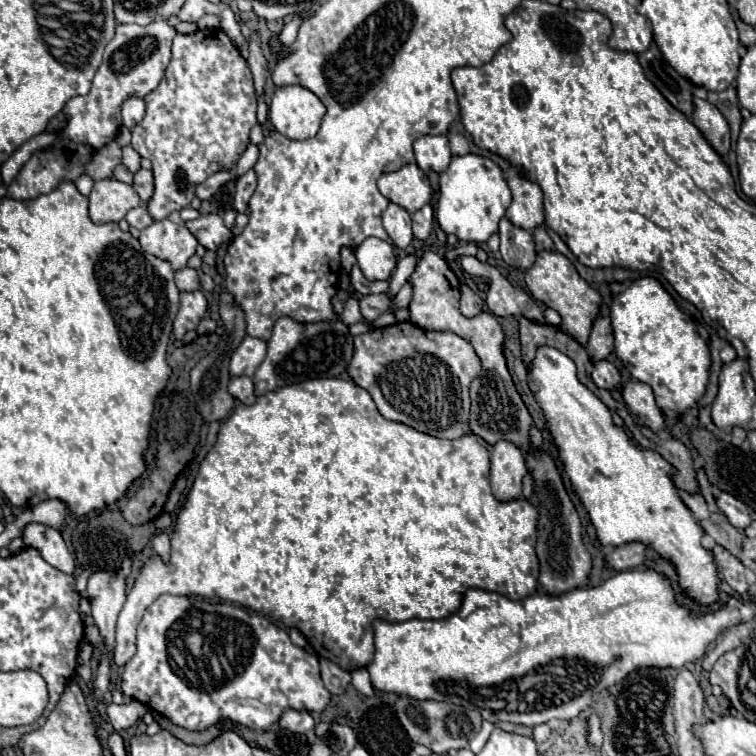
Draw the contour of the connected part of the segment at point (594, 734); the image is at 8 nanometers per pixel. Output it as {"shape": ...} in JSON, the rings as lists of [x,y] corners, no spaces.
{"shape":[[[593,714],[589,716],[589,742],[595,746],[601,746],[601,740],[603,740],[603,734],[599,728],[599,718]]]}

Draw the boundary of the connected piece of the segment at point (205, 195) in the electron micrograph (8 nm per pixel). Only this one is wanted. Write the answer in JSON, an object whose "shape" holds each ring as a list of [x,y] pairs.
{"shape":[[[221,170],[221,172],[209,176],[205,182],[201,182],[201,184],[197,186],[197,190],[195,190],[197,198],[199,198],[199,200],[209,200],[209,198],[211,198],[225,182],[229,182],[231,178],[233,178],[233,176],[231,176],[227,170]]]}

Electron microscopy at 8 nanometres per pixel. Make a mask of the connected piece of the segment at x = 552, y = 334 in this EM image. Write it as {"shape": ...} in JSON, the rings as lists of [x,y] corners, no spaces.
{"shape":[[[521,318],[519,320],[519,340],[521,340],[521,354],[523,354],[525,366],[531,366],[531,362],[535,358],[535,350],[539,346],[553,346],[575,362],[577,378],[583,382],[583,386],[587,386],[595,396],[599,396],[607,408],[613,408],[615,400],[613,400],[611,392],[597,388],[591,380],[593,362],[591,362],[587,350],[579,342],[575,342],[575,338],[571,338],[567,332],[563,332],[561,328],[551,326],[551,324],[537,324],[527,318]]]}

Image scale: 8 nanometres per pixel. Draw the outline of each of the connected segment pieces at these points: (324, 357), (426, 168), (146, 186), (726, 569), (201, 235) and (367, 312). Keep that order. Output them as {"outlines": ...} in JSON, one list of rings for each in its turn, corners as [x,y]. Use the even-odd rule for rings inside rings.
{"outlines":[[[[281,316],[273,326],[273,336],[269,338],[267,346],[267,358],[253,376],[257,396],[271,392],[277,386],[291,386],[311,378],[345,378],[347,366],[355,352],[349,326],[343,324],[341,318],[331,322],[301,324],[289,316]]],[[[423,136],[413,144],[415,162],[423,172],[443,172],[451,162],[447,136]]],[[[139,168],[139,170],[133,174],[133,188],[135,188],[135,192],[139,194],[141,202],[145,204],[145,202],[151,198],[153,188],[155,188],[151,170],[143,170],[143,168]]],[[[715,544],[713,548],[711,548],[711,554],[713,554],[713,558],[715,558],[715,564],[717,564],[717,568],[719,568],[719,572],[723,574],[723,578],[725,578],[725,582],[737,592],[737,594],[747,594],[747,582],[745,582],[745,576],[743,576],[743,572],[745,572],[745,566],[731,554],[731,552],[727,552],[723,546],[719,546],[719,544]]],[[[207,214],[183,224],[191,230],[191,234],[199,240],[201,246],[213,252],[217,252],[223,242],[229,242],[233,238],[231,230],[223,224],[223,218],[219,214]]],[[[375,294],[375,296],[363,296],[359,302],[361,302],[363,318],[373,322],[377,316],[381,316],[391,308],[393,300],[389,298],[389,294]]]]}

